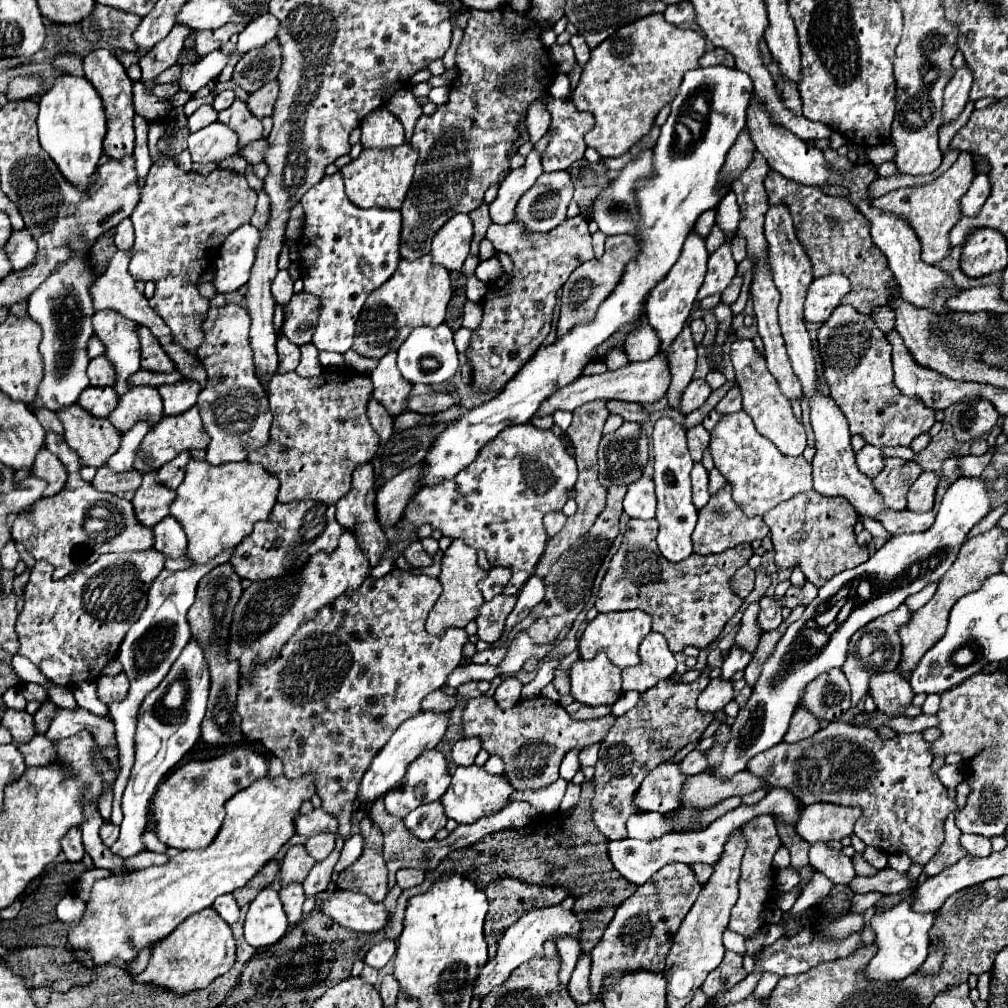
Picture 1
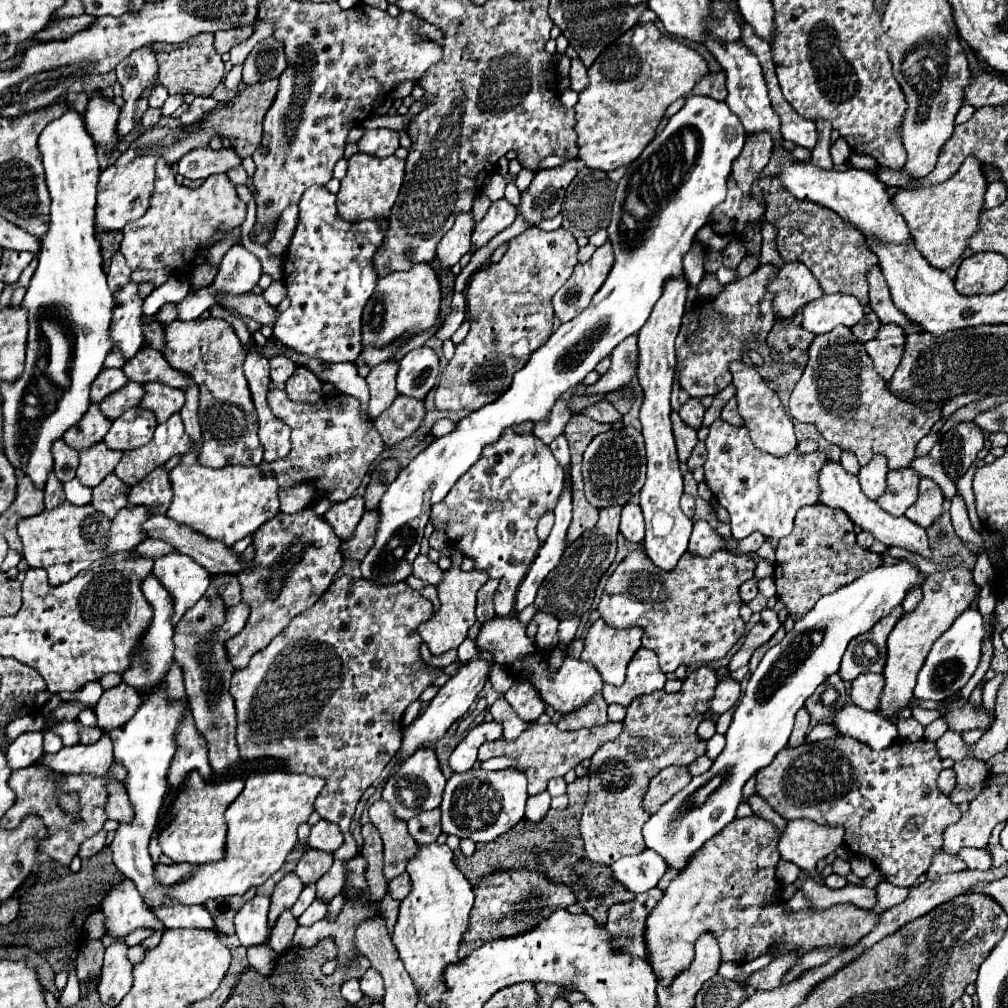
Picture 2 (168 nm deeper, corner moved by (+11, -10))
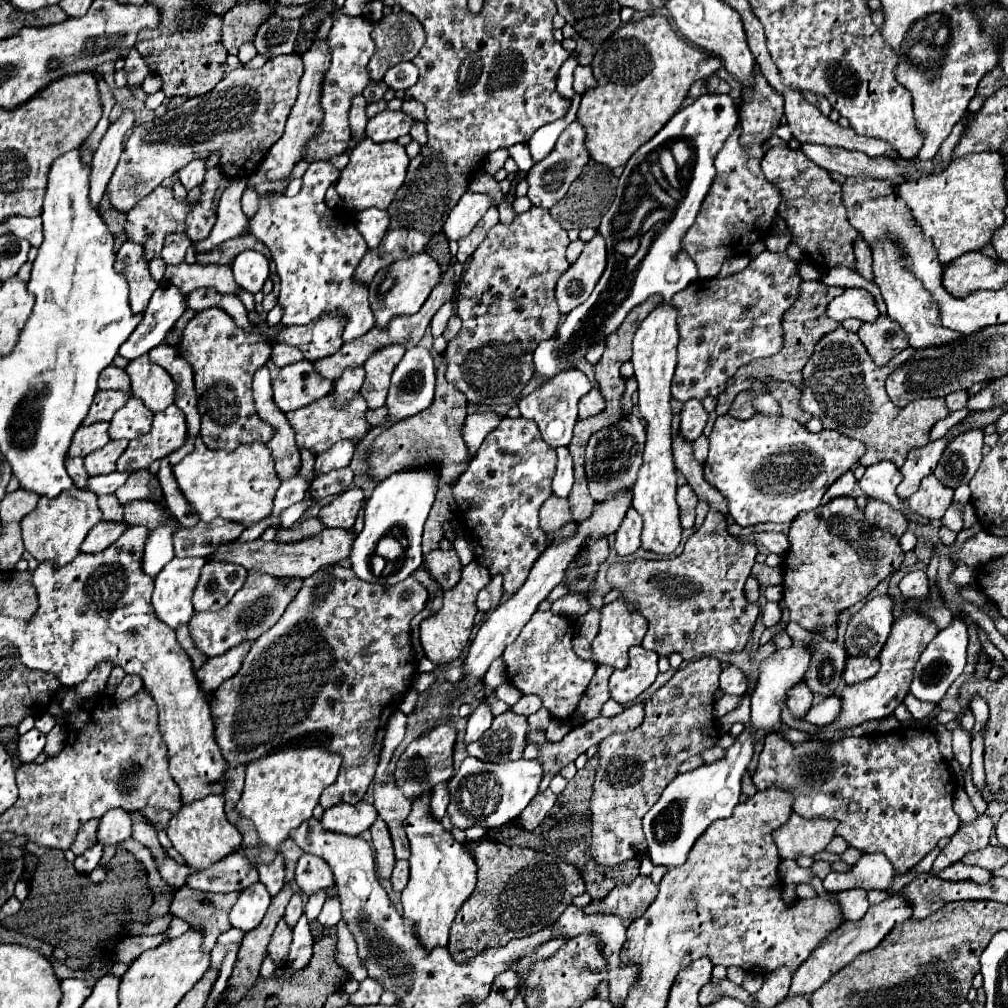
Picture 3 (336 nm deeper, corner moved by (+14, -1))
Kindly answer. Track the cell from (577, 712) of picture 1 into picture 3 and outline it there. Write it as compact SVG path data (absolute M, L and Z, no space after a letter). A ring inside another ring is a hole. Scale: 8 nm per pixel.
M598 665L596 675L592 677L592 681L590 681L584 697L580 699L574 715L570 717L570 721L572 721L574 725L600 717L602 705L610 699L610 695L608 695L608 677L612 675L612 671L614 671L612 667Z

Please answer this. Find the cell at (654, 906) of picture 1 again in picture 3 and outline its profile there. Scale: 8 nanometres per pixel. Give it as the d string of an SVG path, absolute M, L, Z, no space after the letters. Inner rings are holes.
M636 877L632 883L616 885L602 901L590 903L586 913L614 913L624 923L632 923L640 917L648 905L658 895L658 885L652 883L650 877Z

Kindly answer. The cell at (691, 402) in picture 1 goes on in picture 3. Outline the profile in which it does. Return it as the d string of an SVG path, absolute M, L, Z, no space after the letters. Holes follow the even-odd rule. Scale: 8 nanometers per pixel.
M690 399L688 403L684 403L682 411L680 411L680 433L686 439L698 439L702 435L702 429L706 425L708 413L704 411L702 403L698 399Z

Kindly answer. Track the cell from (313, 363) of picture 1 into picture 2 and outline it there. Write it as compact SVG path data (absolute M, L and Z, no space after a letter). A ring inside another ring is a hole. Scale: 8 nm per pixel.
M297 368L295 374L287 380L287 396L295 402L307 402L307 404L315 404L321 396L323 396L323 390L321 390L323 382L311 374L309 370L305 368Z

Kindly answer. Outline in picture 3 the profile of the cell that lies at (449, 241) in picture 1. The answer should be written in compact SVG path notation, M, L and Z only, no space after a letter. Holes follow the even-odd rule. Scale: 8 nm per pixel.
M466 191L444 223L446 239L460 241L464 235L468 235L490 205L492 205L492 199L488 195Z

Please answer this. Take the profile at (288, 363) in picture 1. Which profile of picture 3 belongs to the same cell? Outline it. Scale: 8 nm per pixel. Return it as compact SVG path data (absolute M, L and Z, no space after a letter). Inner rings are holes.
M272 345L272 355L270 355L270 361L276 365L276 367L286 367L286 365L292 365L296 361L302 359L302 353L300 349L296 347L290 347L290 345Z

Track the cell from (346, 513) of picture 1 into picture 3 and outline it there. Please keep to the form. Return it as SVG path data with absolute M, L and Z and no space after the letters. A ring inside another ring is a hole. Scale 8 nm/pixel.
M352 487L344 493L340 493L332 503L324 505L318 513L318 517L322 519L322 523L326 527L342 527L342 529L350 529L356 521L358 509L362 505L364 493L358 487Z

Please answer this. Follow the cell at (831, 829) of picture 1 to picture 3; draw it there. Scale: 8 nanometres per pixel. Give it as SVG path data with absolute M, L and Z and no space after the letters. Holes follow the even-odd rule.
M792 813L772 837L782 859L796 859L800 855L816 855L824 851L832 841L836 827L836 819L804 819Z

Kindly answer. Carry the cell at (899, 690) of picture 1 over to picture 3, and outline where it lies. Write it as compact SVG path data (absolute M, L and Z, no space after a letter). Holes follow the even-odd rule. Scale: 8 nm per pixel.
M848 657L846 669L844 669L844 681L846 685L854 685L860 681L866 681L874 677L880 669L878 659L868 659L868 657Z

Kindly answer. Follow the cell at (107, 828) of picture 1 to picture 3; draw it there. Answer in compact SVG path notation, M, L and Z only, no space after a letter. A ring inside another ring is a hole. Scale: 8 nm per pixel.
M92 819L88 823L84 823L80 829L78 829L78 837L76 841L72 843L72 851L74 855L82 855L86 849L90 849L94 843L96 843L96 835L98 835L98 823L100 819Z

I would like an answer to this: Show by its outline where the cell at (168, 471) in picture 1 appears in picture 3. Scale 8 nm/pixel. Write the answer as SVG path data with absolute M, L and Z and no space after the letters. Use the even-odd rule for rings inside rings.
M148 469L134 471L128 481L116 491L116 497L122 505L134 501L134 499L152 499L152 483L158 485L156 475L152 475Z

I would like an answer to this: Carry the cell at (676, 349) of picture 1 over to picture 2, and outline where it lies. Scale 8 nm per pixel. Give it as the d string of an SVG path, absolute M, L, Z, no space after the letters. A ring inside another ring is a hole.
M677 412L671 414L671 422L673 422L673 434L675 434L675 442L677 442L677 454L679 454L679 462L687 464L697 440L697 432L693 428L689 428L687 424L683 424L683 420L679 418Z

